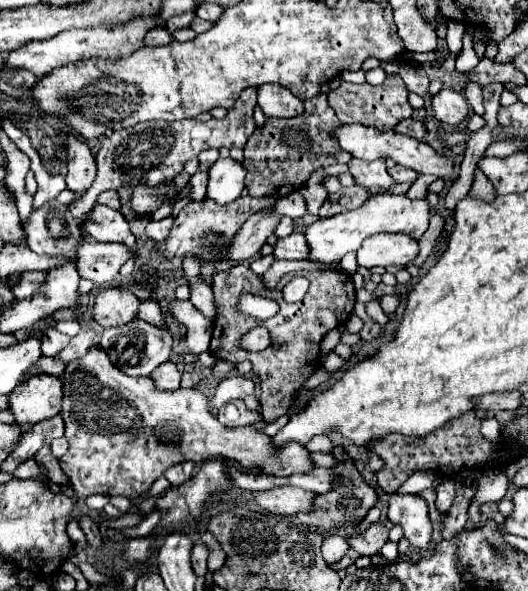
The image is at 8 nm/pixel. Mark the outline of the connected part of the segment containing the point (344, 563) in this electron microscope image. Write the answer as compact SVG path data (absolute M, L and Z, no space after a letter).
M349 548L349 550L345 552L345 556L343 556L339 562L335 562L335 564L327 564L327 566L329 566L329 568L335 568L335 570L339 572L339 570L345 570L347 566L351 566L357 558L359 558L359 554L357 554L355 550L351 550L351 548Z

